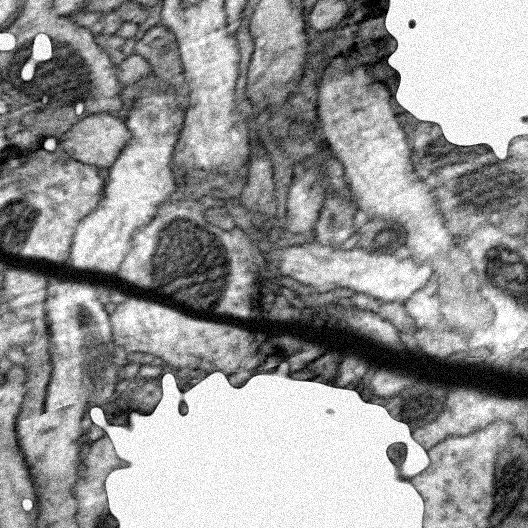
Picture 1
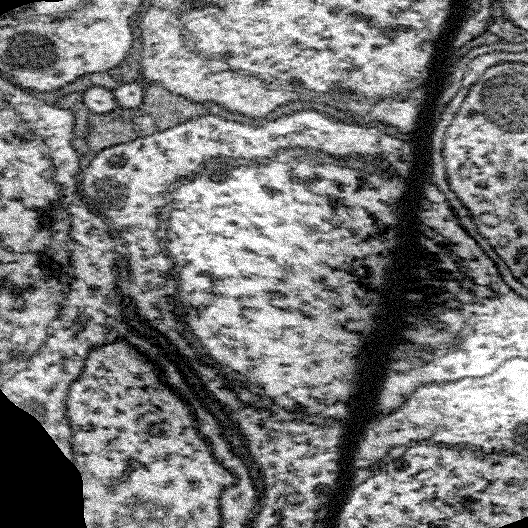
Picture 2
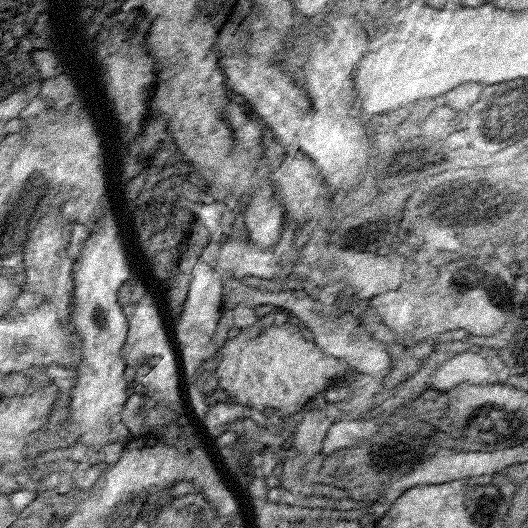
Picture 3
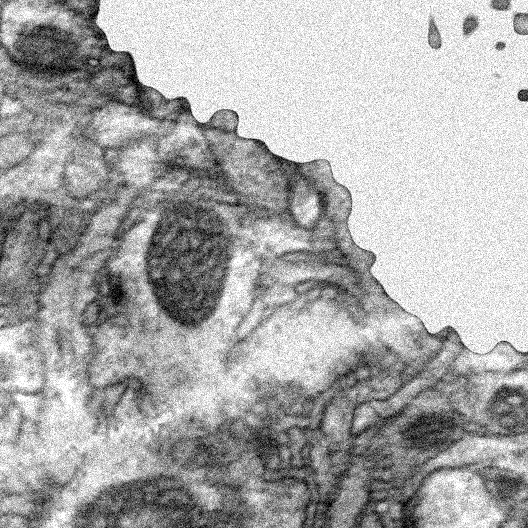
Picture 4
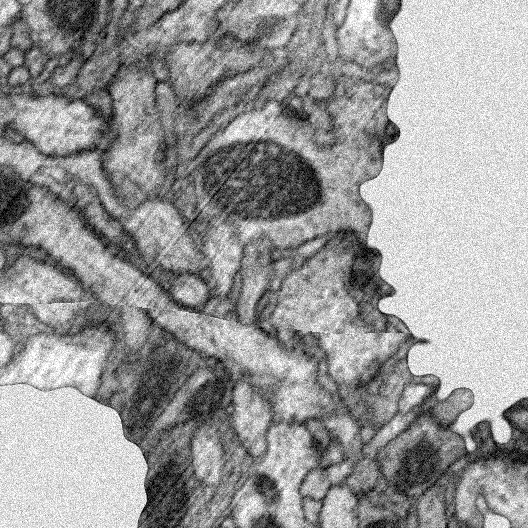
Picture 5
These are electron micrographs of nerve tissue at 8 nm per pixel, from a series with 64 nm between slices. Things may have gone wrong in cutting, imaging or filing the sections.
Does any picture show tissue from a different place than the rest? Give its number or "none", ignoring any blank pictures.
2

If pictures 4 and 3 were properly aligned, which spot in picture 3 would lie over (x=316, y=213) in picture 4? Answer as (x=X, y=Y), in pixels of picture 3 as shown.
(x=276, y=237)

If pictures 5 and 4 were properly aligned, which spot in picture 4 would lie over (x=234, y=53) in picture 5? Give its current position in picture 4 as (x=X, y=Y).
(x=65, y=220)

